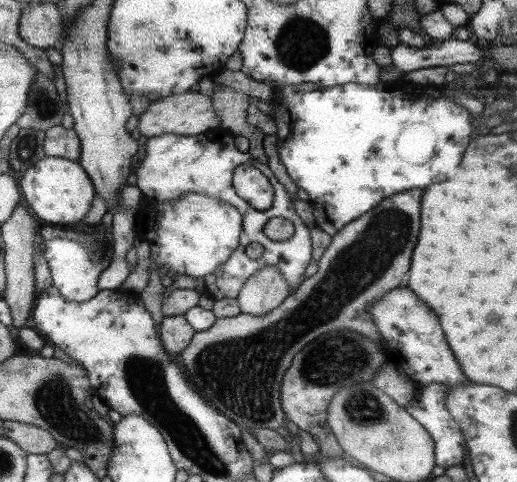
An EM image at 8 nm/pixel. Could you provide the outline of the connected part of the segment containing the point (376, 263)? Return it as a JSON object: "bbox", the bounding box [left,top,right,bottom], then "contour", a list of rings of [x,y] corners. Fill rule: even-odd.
{"bbox":[181,190,422,432],"contour":[[[422,190],[399,192],[382,200],[360,219],[348,223],[332,237],[329,247],[318,261],[318,271],[292,290],[292,294],[274,311],[264,316],[241,313],[232,318],[217,318],[208,330],[197,332],[189,346],[181,352],[184,364],[182,372],[186,372],[189,384],[202,392],[202,396],[207,397],[217,412],[224,413],[242,429],[249,432],[258,428],[281,431],[285,428],[286,417],[281,406],[281,384],[294,355],[311,340],[336,329],[354,329],[374,340],[378,349],[385,353],[385,345],[370,314],[370,307],[386,293],[400,287],[404,274],[410,270],[410,256],[420,232],[420,200]]]}

